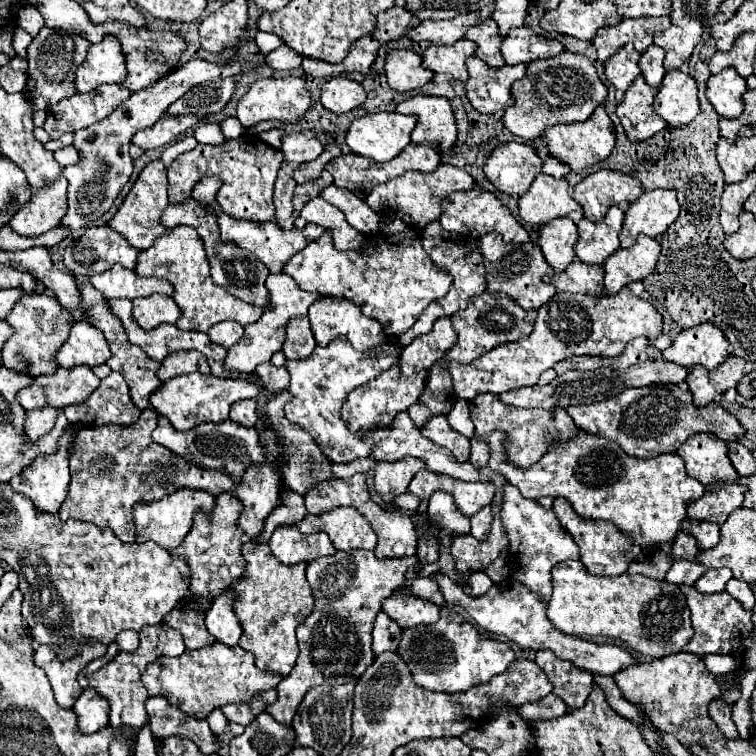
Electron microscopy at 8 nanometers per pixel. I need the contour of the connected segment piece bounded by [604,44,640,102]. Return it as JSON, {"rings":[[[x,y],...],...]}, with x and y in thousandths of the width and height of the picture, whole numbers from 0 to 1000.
{"rings":[[[825,58],[825,63],[820,63],[820,69],[815,69],[815,74],[810,74],[810,79],[799,82],[802,103],[815,116],[815,135],[820,135],[825,130],[825,122],[847,98],[844,77],[847,77],[847,71],[841,69],[841,63],[836,63],[836,58]]]}

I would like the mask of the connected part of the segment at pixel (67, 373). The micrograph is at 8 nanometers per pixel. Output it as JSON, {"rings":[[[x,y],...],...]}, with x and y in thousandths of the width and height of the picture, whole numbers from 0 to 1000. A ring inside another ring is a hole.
{"rings":[[[101,484],[93,489],[77,487],[71,495],[45,500],[37,513],[24,519],[21,529],[34,542],[87,540],[111,532],[130,511],[132,500],[124,497],[116,484]]]}

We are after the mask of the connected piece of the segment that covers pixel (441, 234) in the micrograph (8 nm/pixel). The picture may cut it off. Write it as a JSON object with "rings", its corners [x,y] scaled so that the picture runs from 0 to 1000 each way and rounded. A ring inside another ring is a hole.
{"rings":[[[579,294],[566,296],[566,299],[558,304],[556,315],[558,315],[558,325],[561,325],[563,336],[571,341],[574,352],[577,352],[579,357],[585,357],[585,360],[598,362],[601,376],[598,376],[598,384],[595,384],[587,394],[571,399],[571,402],[558,413],[558,418],[550,423],[548,434],[542,434],[542,439],[537,439],[537,444],[529,444],[529,447],[526,447],[526,452],[529,452],[532,458],[540,458],[540,455],[545,452],[545,444],[556,444],[556,442],[569,439],[577,421],[598,418],[601,413],[614,410],[614,407],[619,405],[622,394],[638,389],[638,386],[640,386],[640,378],[643,378],[643,376],[640,376],[640,352],[638,352],[638,344],[640,344],[640,341],[638,341],[638,336],[635,336],[635,331],[632,331],[632,323],[630,323],[627,315],[603,312],[603,307],[587,304]]]}

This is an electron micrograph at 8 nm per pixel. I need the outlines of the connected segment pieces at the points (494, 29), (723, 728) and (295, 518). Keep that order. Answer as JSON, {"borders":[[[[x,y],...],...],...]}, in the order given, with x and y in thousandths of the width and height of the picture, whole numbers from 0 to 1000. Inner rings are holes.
{"borders":[[[[651,24],[624,34],[616,42],[616,50],[624,53],[632,63],[630,63],[630,74],[635,79],[640,79],[643,85],[653,87],[653,90],[664,90],[667,87],[667,74],[661,69],[661,45],[659,45],[659,34]]],[[[942,926],[942,931],[937,931],[937,947],[942,947],[942,955],[950,958],[950,963],[960,979],[979,976],[974,958],[968,952],[968,934],[966,931],[960,931],[955,926]]],[[[376,643],[370,656],[373,656],[373,664],[357,677],[344,709],[336,712],[336,714],[344,714],[344,720],[352,720],[357,714],[362,698],[368,698],[373,693],[392,693],[405,683],[402,659],[394,651],[386,651],[381,643]]]]}

